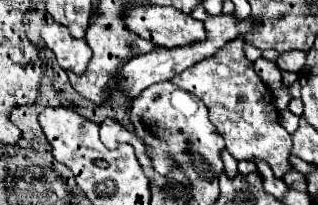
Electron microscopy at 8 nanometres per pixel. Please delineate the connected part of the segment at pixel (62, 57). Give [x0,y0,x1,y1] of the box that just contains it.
[41,24,91,74]

